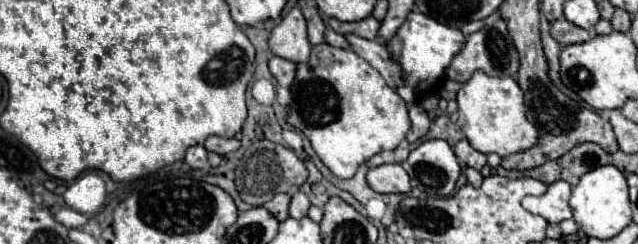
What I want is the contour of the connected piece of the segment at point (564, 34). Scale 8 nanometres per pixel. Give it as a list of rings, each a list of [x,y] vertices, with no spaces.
[[[561,18],[561,20],[555,20],[551,24],[551,36],[561,44],[561,46],[567,46],[567,44],[579,44],[579,42],[587,42],[591,38],[591,34],[575,24],[571,24],[569,20]]]

